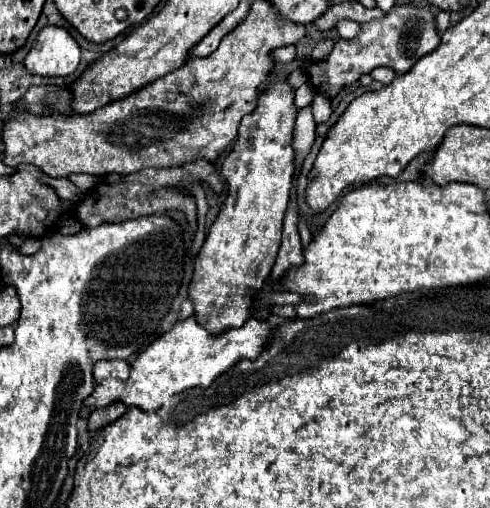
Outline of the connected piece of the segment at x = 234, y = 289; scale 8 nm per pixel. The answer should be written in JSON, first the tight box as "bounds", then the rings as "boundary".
{"bounds":[189,81,297,335],"boundary":[[[285,81],[271,85],[259,97],[257,109],[243,117],[235,147],[221,165],[229,197],[195,259],[193,279],[189,283],[195,319],[207,327],[211,335],[219,335],[229,327],[241,327],[247,321],[251,295],[261,291],[275,263],[295,173],[291,145],[295,119],[297,109],[291,87]]]}

